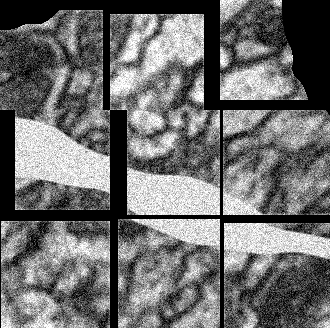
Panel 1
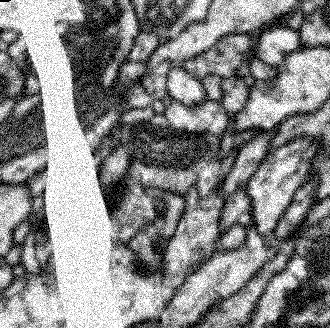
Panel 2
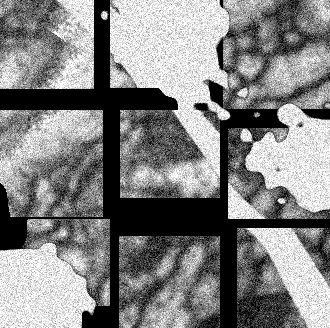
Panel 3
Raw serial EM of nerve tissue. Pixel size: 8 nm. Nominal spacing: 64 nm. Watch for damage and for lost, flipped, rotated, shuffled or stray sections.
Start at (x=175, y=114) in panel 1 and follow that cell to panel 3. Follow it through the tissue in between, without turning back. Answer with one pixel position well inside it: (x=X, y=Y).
(x=246, y=41)

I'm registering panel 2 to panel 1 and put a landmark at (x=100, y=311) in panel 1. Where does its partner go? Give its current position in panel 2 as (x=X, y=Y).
(x=168, y=226)

